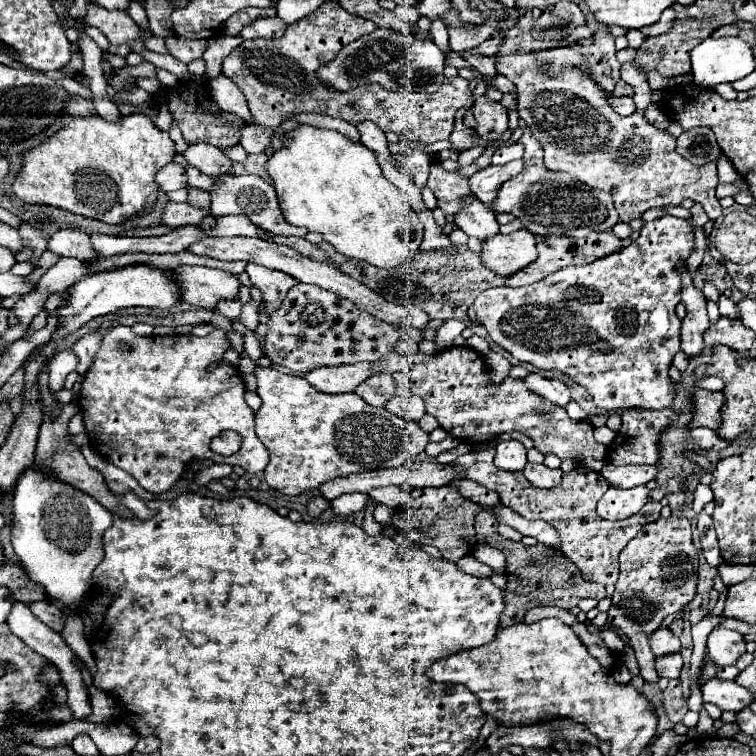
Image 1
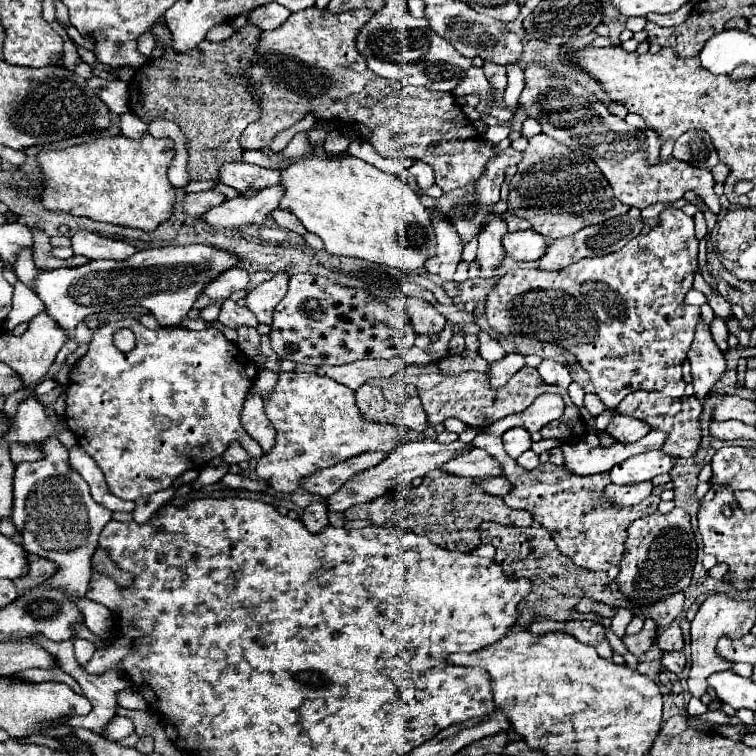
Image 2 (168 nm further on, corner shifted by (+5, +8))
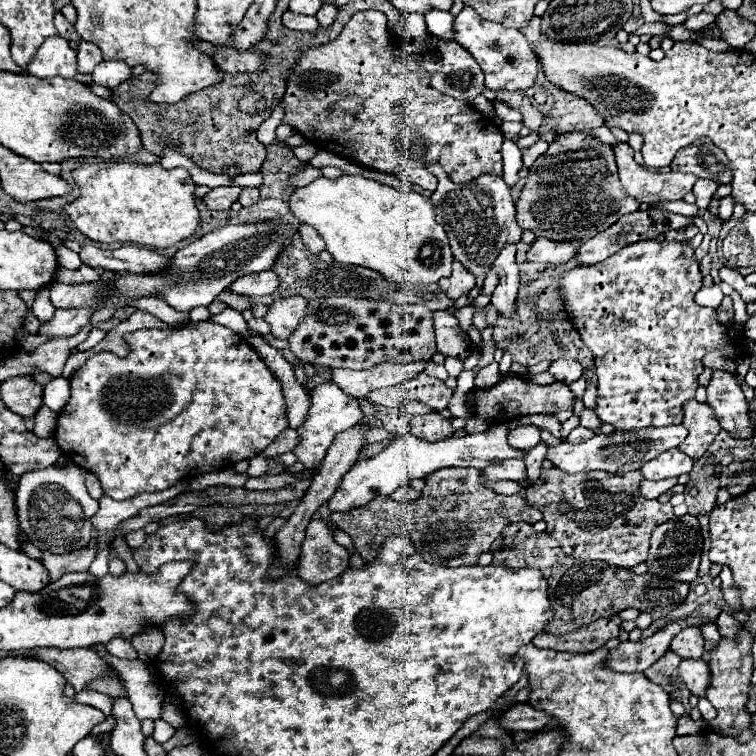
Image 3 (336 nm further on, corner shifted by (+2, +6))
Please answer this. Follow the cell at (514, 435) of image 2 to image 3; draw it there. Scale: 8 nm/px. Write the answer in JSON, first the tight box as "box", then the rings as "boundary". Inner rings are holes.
{"box":[509,424,539,450],"boundary":[[[519,424],[517,428],[509,430],[509,444],[519,450],[531,450],[539,444],[539,428],[533,424]]]}

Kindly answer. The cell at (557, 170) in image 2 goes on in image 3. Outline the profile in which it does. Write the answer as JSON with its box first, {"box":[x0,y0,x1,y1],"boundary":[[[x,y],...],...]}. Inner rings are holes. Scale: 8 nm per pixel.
{"box":[517,132,639,242],"boundary":[[[561,132],[549,150],[537,158],[527,176],[527,184],[517,200],[517,224],[523,230],[531,230],[537,238],[549,238],[559,242],[589,240],[601,230],[613,226],[623,214],[639,210],[639,202],[633,200],[625,188],[621,188],[617,162],[613,158],[613,148],[603,144],[589,132]]]}

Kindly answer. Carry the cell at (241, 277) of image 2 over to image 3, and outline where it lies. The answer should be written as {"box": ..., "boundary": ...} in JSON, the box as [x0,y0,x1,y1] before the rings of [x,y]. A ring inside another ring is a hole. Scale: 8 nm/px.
{"box":[229,270,279,296],"boundary":[[[265,270],[259,274],[247,274],[239,280],[235,280],[229,286],[235,294],[245,294],[245,296],[265,296],[265,294],[275,294],[279,288],[279,278],[273,270]]]}

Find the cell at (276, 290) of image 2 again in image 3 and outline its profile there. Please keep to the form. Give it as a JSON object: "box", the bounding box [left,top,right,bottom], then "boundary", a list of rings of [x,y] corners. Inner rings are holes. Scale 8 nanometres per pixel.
{"box":[265,296,307,340],"boundary":[[[301,296],[275,300],[269,312],[265,314],[265,320],[271,324],[271,334],[275,338],[287,340],[297,328],[297,324],[305,318],[305,308],[307,308],[307,300]]]}

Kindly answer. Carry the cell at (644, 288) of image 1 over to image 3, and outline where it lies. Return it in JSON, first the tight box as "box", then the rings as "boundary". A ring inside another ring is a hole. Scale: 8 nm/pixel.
{"box":[561,240,745,430],"boundary":[[[643,240],[643,242],[635,242],[623,250],[619,250],[617,254],[609,256],[607,260],[593,264],[593,266],[577,266],[571,268],[563,278],[561,278],[561,294],[565,296],[565,304],[567,304],[567,314],[573,320],[575,328],[579,330],[583,342],[591,348],[591,352],[595,354],[595,368],[597,368],[597,376],[599,376],[599,384],[597,384],[597,408],[595,414],[603,420],[613,424],[615,428],[621,430],[637,430],[637,428],[647,428],[647,426],[669,426],[678,425],[683,422],[683,404],[695,398],[695,392],[699,388],[699,376],[703,372],[703,364],[701,358],[711,352],[711,350],[721,350],[723,346],[727,346],[729,342],[733,346],[739,344],[739,354],[745,354],[743,350],[743,342],[745,338],[739,334],[737,338],[737,328],[735,326],[723,326],[717,320],[717,312],[713,308],[703,308],[699,304],[695,304],[693,296],[697,294],[697,290],[701,288],[701,272],[699,272],[699,262],[693,256],[693,248],[687,242],[657,242],[657,240]]]}

